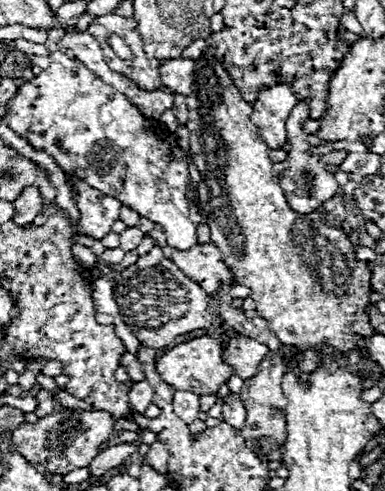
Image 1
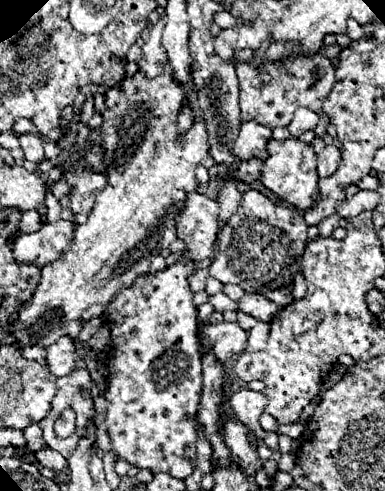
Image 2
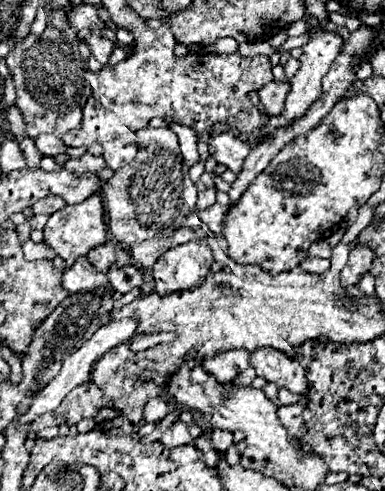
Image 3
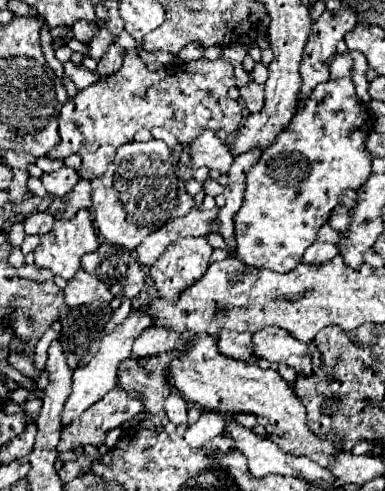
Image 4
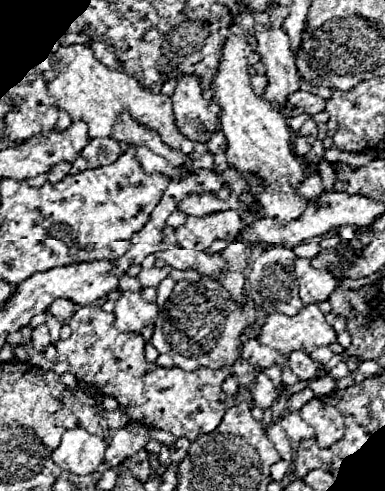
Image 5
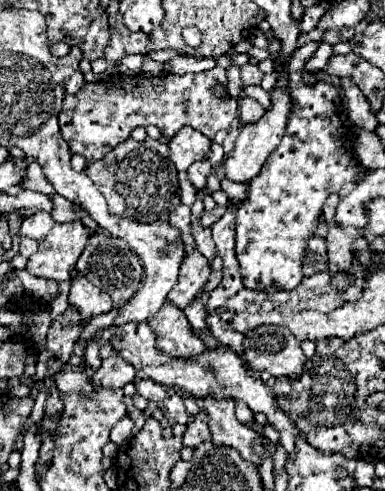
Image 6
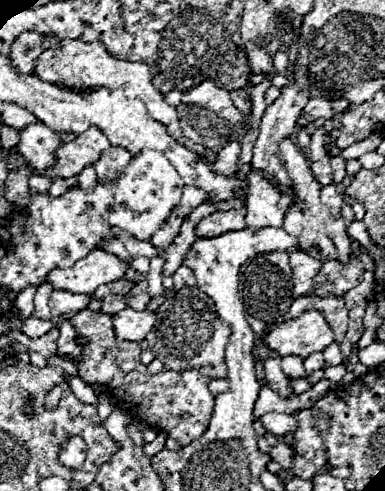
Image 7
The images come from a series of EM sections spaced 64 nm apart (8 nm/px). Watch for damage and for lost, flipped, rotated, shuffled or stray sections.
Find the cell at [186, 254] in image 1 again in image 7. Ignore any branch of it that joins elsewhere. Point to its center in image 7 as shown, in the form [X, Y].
[219, 221]

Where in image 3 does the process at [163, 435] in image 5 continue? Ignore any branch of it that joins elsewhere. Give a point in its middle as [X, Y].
[102, 48]

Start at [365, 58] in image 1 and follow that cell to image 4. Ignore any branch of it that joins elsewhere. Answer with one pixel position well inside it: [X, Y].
[204, 376]

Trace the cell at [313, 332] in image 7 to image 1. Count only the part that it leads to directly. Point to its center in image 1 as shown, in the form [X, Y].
[196, 364]

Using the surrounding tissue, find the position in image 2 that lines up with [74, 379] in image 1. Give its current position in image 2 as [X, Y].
[369, 271]

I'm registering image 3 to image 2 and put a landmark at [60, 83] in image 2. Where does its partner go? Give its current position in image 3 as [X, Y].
[155, 459]

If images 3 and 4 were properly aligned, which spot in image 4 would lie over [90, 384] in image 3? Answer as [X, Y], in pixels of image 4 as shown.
[107, 392]

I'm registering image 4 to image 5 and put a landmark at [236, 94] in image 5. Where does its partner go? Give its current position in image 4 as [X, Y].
[257, 392]

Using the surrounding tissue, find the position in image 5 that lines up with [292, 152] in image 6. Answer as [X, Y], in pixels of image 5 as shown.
[65, 247]

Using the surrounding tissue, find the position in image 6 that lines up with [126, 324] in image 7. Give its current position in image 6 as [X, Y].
[188, 143]

